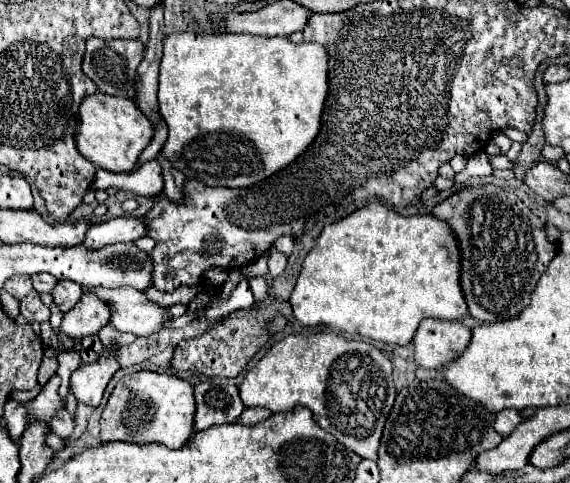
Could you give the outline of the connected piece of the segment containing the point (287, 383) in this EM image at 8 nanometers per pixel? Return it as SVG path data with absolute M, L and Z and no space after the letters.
M325 331L287 335L285 339L273 343L273 347L257 361L257 365L247 371L239 393L247 407L267 407L271 413L291 411L295 405L309 407L321 429L335 435L337 441L343 443L347 449L371 461L377 461L383 427L397 395L391 377L391 361L375 345L351 341Z

